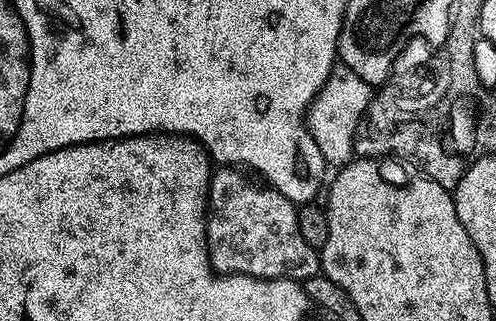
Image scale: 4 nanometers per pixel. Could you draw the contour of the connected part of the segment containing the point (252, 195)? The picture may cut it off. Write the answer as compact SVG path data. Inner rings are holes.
M222 165L210 176L206 238L211 267L257 279L301 281L319 274L319 252L300 237L298 207L279 191L249 183L241 173L237 166Z

